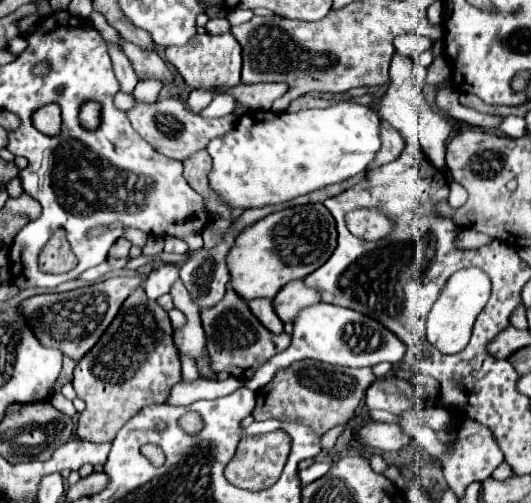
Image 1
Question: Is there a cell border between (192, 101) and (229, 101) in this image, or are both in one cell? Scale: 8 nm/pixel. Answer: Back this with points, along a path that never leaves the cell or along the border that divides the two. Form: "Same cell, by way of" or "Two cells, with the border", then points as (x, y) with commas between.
Two cells, with the border (199, 113), (202, 112), (207, 106), (209, 106), (209, 104), (213, 101), (214, 93)

